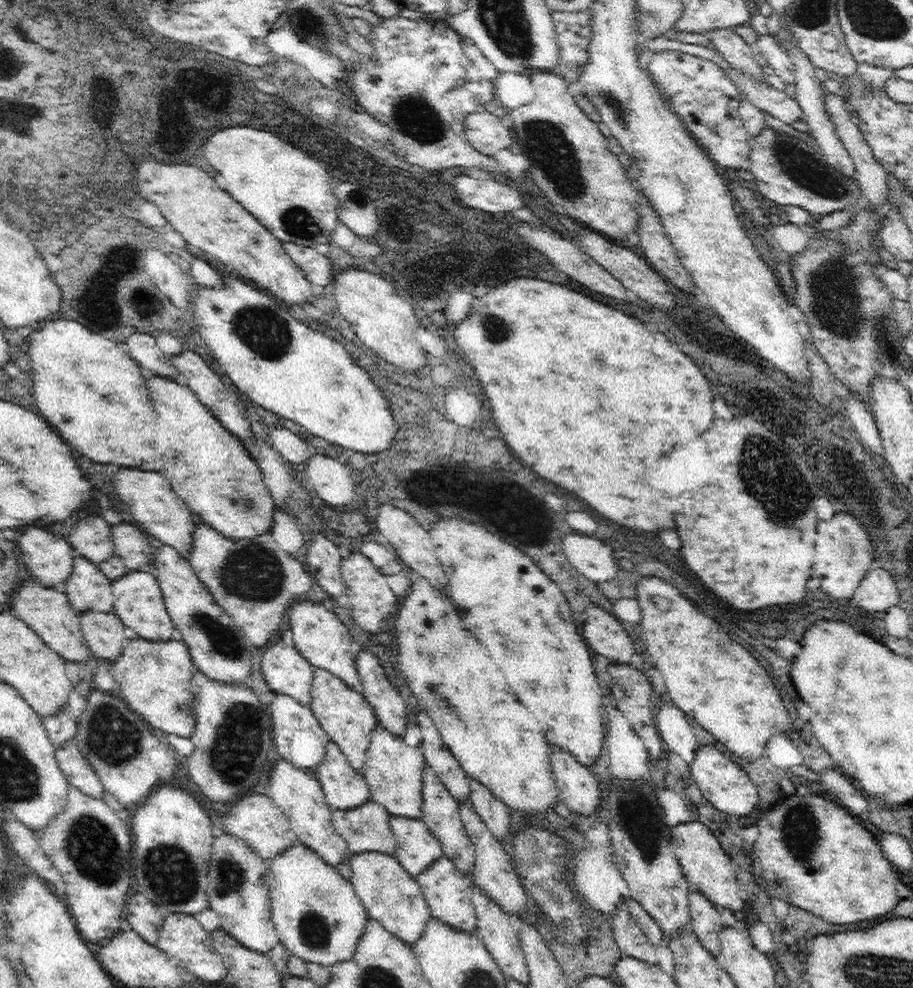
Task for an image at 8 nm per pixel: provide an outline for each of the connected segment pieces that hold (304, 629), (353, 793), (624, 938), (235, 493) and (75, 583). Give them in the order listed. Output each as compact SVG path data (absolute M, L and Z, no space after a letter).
M301 601L294 608L290 608L287 613L290 618L293 642L299 655L316 670L329 672L340 680L345 688L362 695L363 684L350 652L353 637L336 614L332 610L326 610L323 604L308 601Z
M331 742L315 776L332 813L352 811L371 798L364 777L353 773L338 747Z
M623 904L613 922L614 936L624 959L632 958L654 965L654 967L658 966L654 942L642 932L635 922L632 922L632 918L623 908Z
M150 377L147 384L156 408L164 474L178 496L204 523L225 537L242 540L269 531L273 502L258 463L251 459L241 442L218 423L183 381L174 383Z
M85 558L73 560L73 570L65 583L65 593L80 615L114 613L113 582Z

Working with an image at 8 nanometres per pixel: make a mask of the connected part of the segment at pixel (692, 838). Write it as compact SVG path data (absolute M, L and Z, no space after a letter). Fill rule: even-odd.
M692 820L686 824L670 827L668 845L676 857L678 866L694 893L704 897L716 910L730 910L738 914L744 910L746 901L742 900L740 886L731 866L731 861L720 847L719 840L701 824Z

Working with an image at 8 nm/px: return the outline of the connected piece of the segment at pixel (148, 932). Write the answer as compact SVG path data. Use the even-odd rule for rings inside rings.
M137 893L126 906L124 917L132 925L133 931L142 937L148 944L156 945L161 926L164 922L164 913L149 900Z

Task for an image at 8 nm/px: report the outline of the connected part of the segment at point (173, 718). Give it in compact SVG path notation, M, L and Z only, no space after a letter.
M132 640L124 648L122 659L108 666L118 682L116 693L126 699L132 710L142 715L154 728L190 738L194 728L192 710L192 678L197 669L190 659L184 641L149 643L147 640Z

